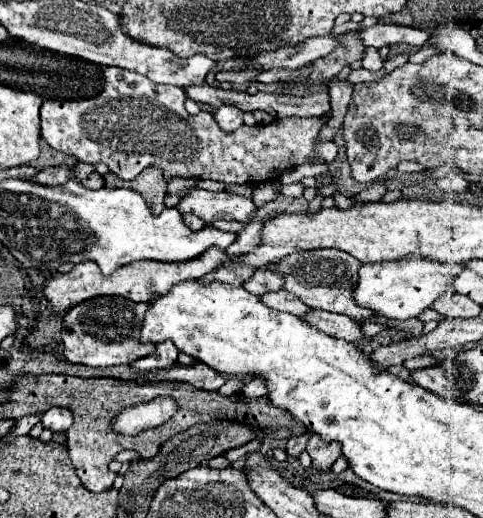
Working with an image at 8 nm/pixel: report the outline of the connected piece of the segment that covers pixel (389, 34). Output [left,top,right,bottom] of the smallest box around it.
[359,25,431,49]

